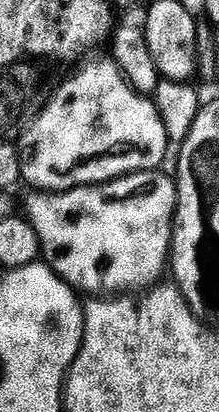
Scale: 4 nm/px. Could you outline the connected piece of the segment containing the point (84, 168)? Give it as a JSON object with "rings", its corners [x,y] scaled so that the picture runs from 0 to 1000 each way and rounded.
{"rings":[[[489,150],[438,153],[388,172],[352,170],[324,187],[297,189],[237,223],[237,238],[183,277],[91,320],[91,432],[114,447],[164,454],[146,459],[201,468],[324,464],[333,454],[484,444],[502,434],[543,434],[553,425],[699,415],[735,403],[776,350],[708,248],[626,228],[580,201],[543,160],[525,150]]]}

